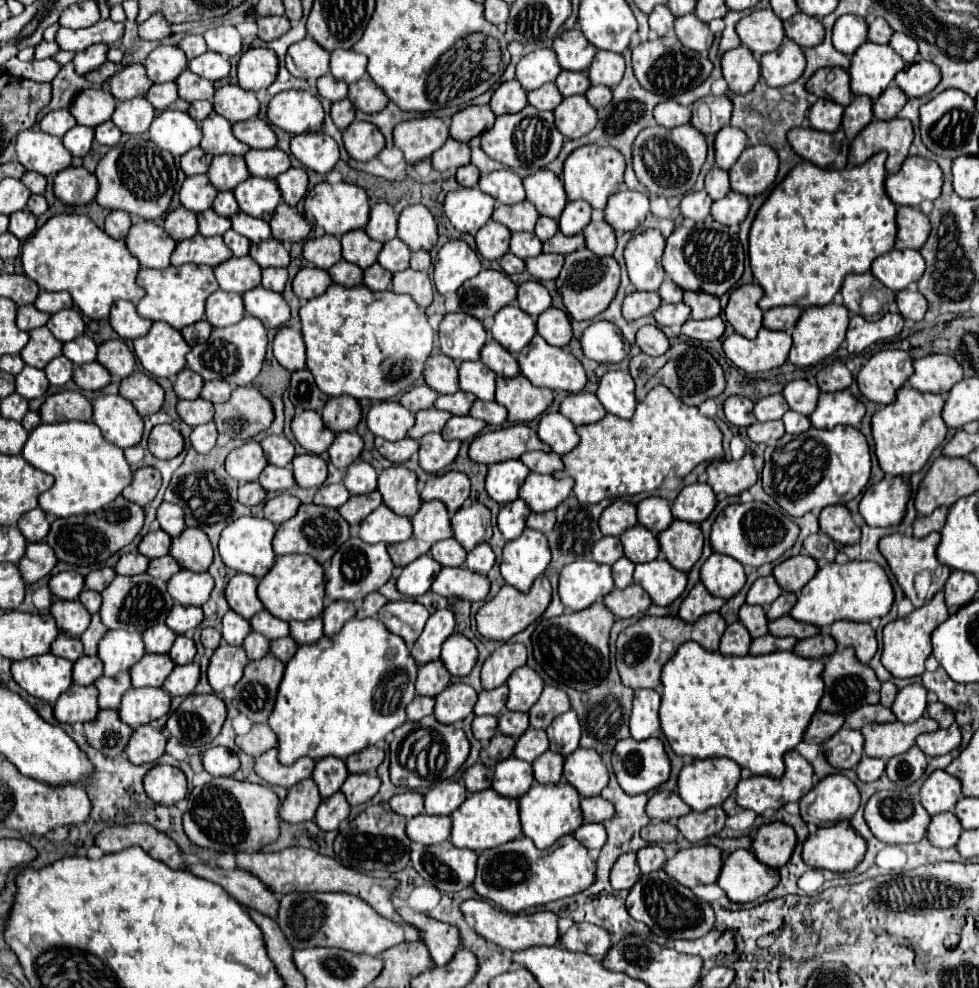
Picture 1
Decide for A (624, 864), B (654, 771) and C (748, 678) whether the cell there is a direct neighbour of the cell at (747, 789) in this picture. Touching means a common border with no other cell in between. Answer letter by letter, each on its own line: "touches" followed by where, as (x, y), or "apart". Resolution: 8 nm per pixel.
A: apart
B: apart
C: touches (783, 771)

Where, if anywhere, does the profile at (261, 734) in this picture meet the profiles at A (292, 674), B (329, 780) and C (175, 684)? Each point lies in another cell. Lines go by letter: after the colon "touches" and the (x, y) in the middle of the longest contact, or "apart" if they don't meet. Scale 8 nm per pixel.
A: touches (273, 732)
B: apart
C: apart

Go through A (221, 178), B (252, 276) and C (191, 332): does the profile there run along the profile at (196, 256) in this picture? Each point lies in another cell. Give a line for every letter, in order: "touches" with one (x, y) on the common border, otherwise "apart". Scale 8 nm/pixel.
A: apart
B: touches (223, 262)
C: apart

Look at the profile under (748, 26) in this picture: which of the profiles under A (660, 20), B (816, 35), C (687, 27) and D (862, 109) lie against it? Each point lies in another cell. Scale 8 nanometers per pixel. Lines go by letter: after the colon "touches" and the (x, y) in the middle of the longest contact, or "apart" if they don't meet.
A: apart
B: touches (783, 29)
C: apart
D: apart

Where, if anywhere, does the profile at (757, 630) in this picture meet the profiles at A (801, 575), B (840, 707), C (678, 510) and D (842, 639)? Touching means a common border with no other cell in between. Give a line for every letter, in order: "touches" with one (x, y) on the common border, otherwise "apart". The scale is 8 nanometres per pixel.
A: apart
B: apart
C: apart
D: apart

